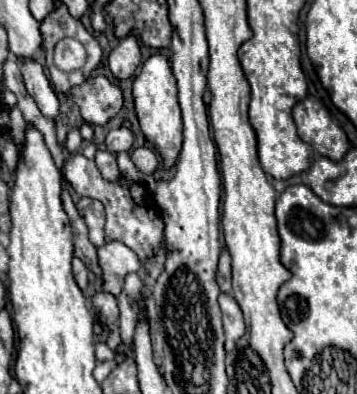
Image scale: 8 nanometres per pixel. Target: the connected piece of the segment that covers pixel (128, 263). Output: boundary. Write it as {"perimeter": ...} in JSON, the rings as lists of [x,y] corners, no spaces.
{"perimeter":[[[109,240],[97,250],[99,264],[103,270],[103,286],[111,294],[121,292],[121,284],[125,274],[137,272],[141,268],[139,258],[131,248],[127,248],[123,242],[113,242]]]}

